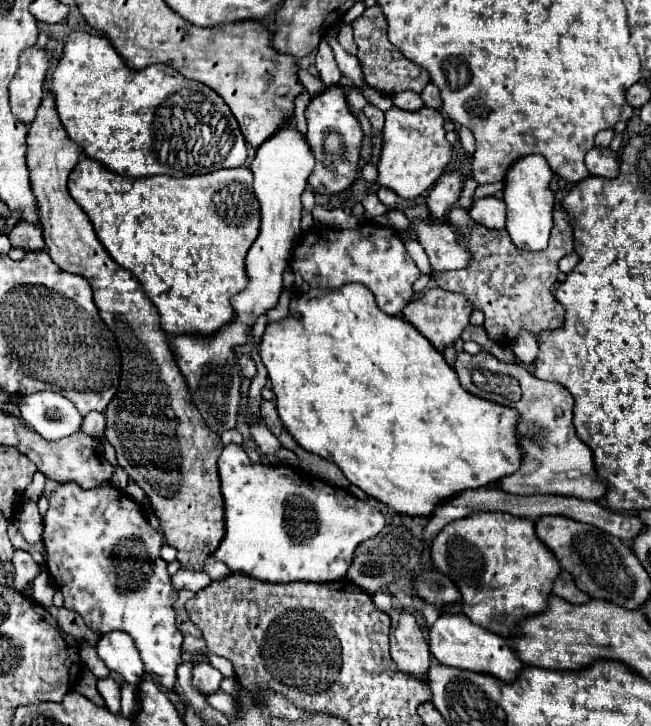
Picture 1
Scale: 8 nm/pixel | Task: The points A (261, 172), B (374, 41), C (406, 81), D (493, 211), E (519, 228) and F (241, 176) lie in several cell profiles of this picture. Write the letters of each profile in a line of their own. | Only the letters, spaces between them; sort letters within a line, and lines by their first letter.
A
B C
D
E
F

